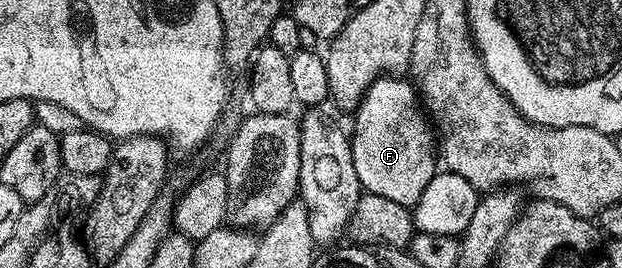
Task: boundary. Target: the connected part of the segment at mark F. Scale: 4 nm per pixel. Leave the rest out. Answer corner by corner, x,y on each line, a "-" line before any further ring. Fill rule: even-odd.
383,76
366,89
358,109
353,111
354,132
349,135
352,162
359,177
361,189
368,194
396,200
396,204
413,207
424,196
424,188
436,173
436,138
431,123
420,105
420,95
413,85
402,76

